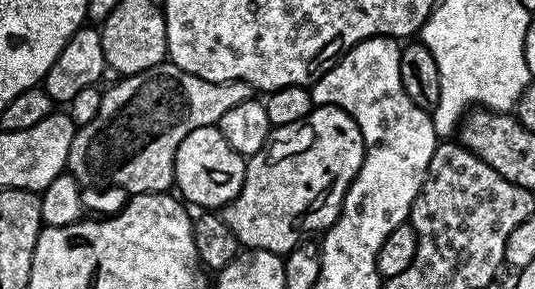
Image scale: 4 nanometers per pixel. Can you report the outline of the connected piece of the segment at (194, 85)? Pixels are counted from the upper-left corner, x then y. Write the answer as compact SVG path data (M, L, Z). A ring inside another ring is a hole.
M169 63L123 76L110 90L106 89L101 94L102 101L95 118L75 132L71 151L68 152L68 172L82 187L127 189L130 195L167 192L174 185L176 151L185 137L192 135L196 127L217 125L224 111L232 111L236 103L251 100L255 93L256 90L243 81L212 83L208 79L188 75L188 71Z

